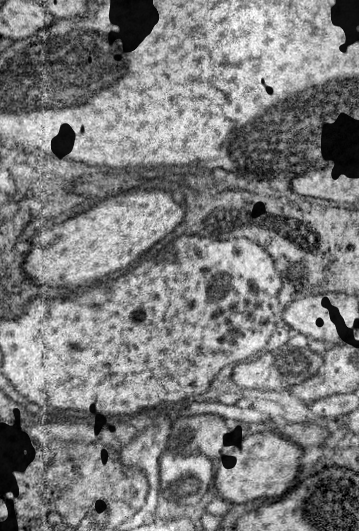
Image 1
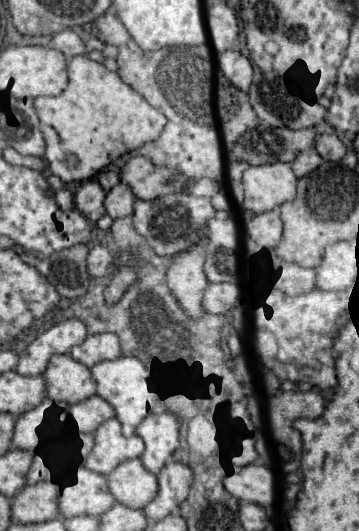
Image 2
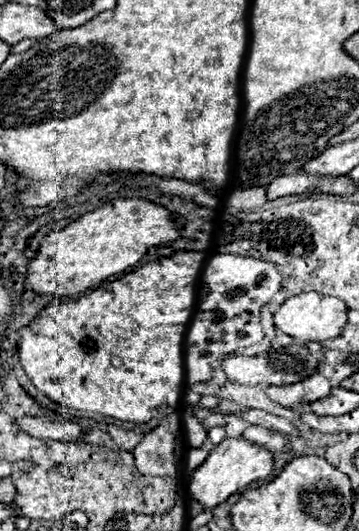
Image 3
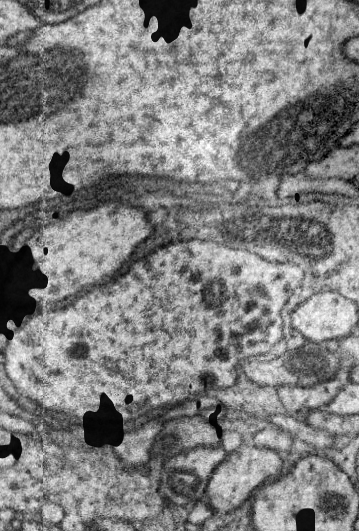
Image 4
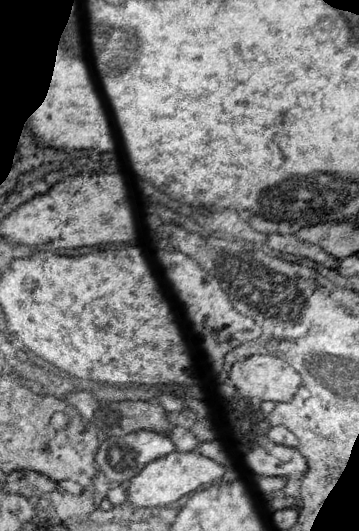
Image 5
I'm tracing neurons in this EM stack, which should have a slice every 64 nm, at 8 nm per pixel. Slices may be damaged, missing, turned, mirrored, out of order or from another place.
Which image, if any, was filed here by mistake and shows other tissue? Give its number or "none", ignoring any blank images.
2

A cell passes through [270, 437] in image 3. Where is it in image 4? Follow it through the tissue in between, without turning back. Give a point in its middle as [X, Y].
[278, 440]

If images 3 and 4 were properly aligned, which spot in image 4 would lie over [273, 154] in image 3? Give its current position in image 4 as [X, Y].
[289, 150]

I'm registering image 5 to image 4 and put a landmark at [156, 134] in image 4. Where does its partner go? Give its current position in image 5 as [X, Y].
[190, 141]

